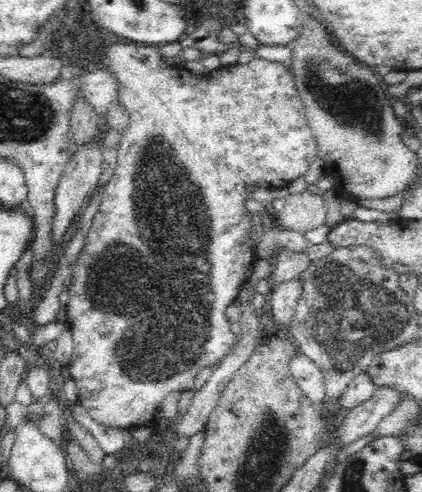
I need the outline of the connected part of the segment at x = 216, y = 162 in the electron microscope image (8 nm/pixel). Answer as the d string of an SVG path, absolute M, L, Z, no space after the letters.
M71 22L64 31L59 33L50 54L64 58L67 62L70 58L76 58L73 59L73 62L79 61L79 58L86 58L85 62L95 62L99 66L105 66L106 70L116 78L118 95L115 101L120 102L129 113L131 127L122 134L115 172L112 173L107 184L103 186L101 204L99 204L99 209L92 219L92 226L84 238L84 245L74 264L72 283L67 288L70 301L64 307L61 316L69 323L74 342L71 362L67 367L70 378L76 382L79 389L78 403L83 405L89 416L99 424L127 430L133 430L142 425L150 426L154 430L162 429L166 425L157 420L157 414L167 395L171 392L191 389L201 369L207 366L216 367L222 359L230 354L238 341L239 335L236 326L227 320L225 309L237 300L243 281L251 277L258 261L254 257L257 254L252 251L247 239L253 222L249 219L249 212L244 205L246 200L252 199L250 188L246 188L246 186L281 189L287 187L299 176L304 176L309 170L309 165L318 156L316 137L308 125L306 110L296 89L294 76L287 71L287 67L282 63L255 56L247 64L219 67L197 79L185 67L181 66L179 69L177 66L167 64L157 47L145 43L107 44L105 42L105 46L103 44L99 46L99 54L95 50L87 52L77 42L79 32L76 27L79 27L78 23L75 25Z

